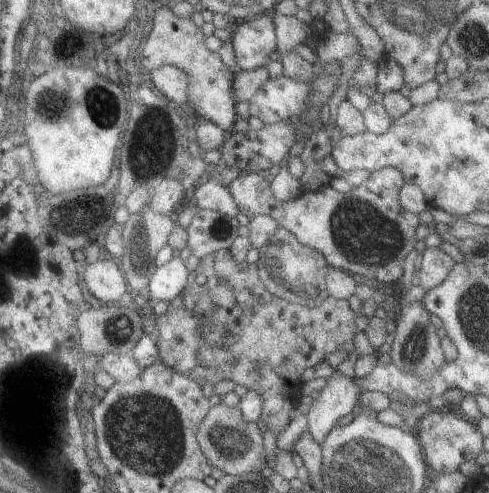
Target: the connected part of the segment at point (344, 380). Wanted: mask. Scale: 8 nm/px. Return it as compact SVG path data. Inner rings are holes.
M337 370L326 378L319 396L312 400L306 414L307 432L318 445L327 433L337 425L337 420L354 411L358 390L351 378L341 375Z

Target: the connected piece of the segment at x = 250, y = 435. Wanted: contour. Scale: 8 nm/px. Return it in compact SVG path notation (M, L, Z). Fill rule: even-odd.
M223 402L209 407L208 414L199 422L196 441L207 462L225 475L257 473L267 465L262 445L262 428L258 422L248 423L242 419L237 405L225 405Z

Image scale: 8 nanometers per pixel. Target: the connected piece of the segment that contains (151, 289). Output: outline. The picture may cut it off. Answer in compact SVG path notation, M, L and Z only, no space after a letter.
M171 257L169 262L155 267L146 284L151 302L172 301L184 289L188 273L178 257Z

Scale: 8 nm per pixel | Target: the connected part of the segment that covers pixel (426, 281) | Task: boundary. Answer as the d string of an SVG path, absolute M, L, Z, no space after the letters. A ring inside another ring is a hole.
M436 247L423 250L419 270L415 271L414 282L428 291L437 286L452 269L455 260Z

